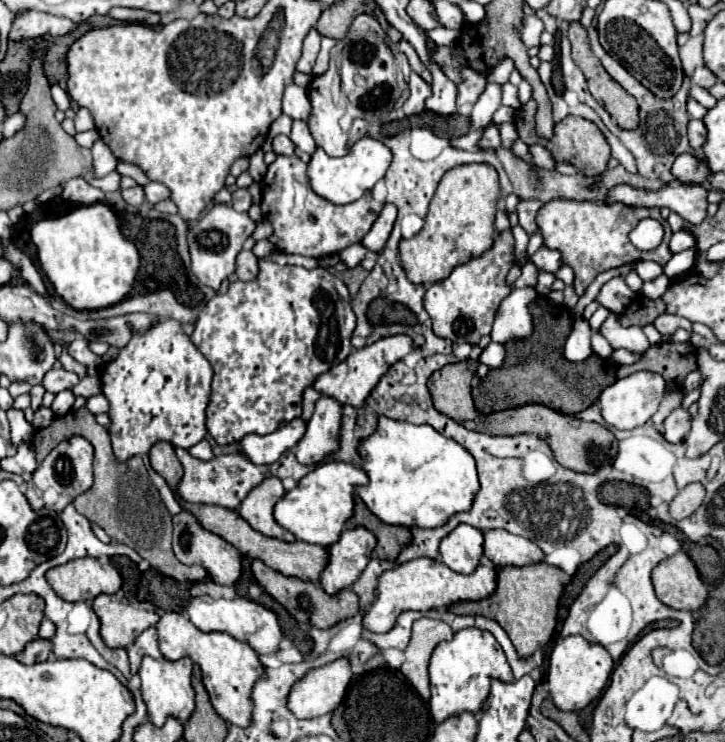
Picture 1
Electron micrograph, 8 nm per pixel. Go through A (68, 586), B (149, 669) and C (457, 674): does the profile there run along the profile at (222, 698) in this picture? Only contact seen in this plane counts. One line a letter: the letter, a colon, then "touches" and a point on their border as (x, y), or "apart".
A: apart
B: touches (179, 658)
C: apart

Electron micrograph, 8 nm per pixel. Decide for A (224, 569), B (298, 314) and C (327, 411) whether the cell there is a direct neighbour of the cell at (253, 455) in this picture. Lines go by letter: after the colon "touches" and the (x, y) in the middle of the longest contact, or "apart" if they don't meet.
A: apart
B: touches (269, 432)
C: touches (301, 436)

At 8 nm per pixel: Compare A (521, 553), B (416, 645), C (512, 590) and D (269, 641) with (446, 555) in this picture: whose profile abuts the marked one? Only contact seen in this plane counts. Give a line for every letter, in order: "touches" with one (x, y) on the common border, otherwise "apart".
A: touches (482, 545)
B: apart
C: apart
D: apart

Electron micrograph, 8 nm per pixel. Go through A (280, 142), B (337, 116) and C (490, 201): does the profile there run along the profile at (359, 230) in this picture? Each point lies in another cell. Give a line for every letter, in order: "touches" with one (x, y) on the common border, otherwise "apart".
A: touches (285, 154)
B: apart
C: apart

